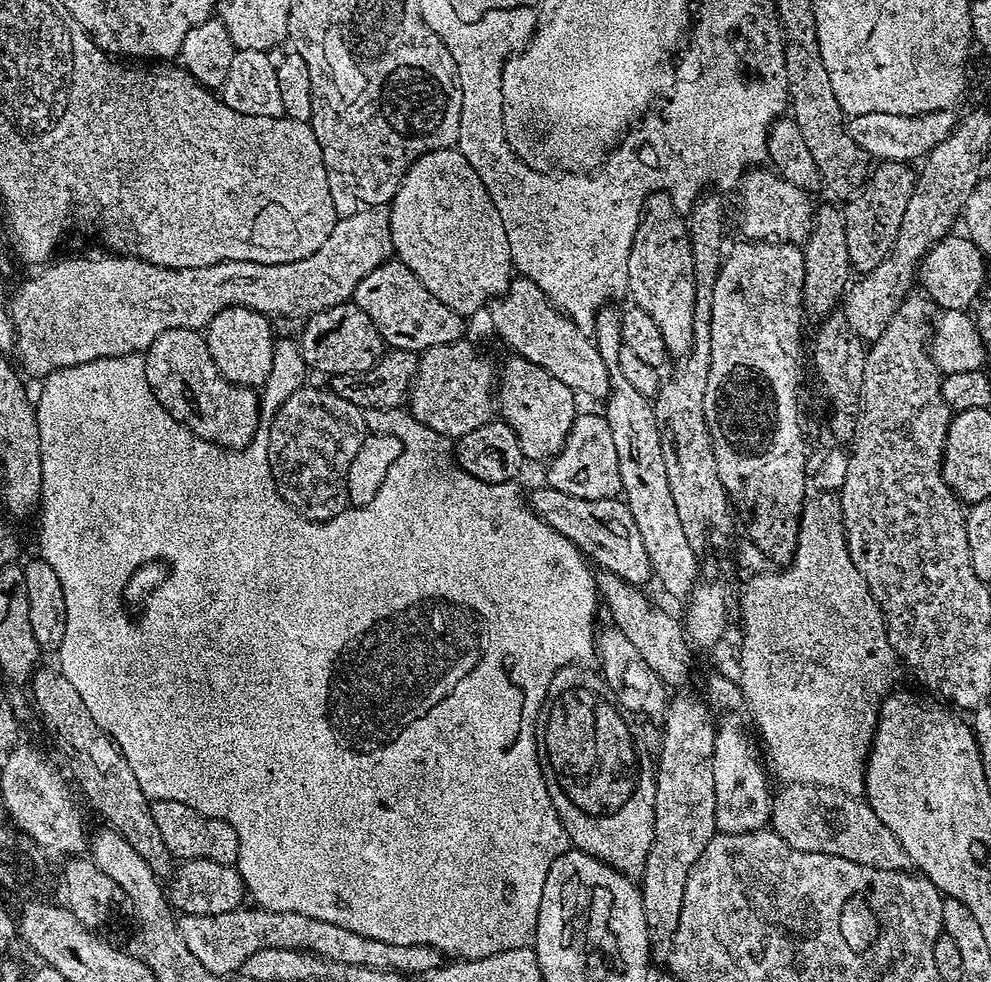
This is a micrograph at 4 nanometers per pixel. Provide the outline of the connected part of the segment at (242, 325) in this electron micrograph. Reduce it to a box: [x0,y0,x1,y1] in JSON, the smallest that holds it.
[203,306,274,389]

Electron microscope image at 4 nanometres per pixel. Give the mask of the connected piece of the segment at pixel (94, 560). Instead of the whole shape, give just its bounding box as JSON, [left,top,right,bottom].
[34,354,598,960]

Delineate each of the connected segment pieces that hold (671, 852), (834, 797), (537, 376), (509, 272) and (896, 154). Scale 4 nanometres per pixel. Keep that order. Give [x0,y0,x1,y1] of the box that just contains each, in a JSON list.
[[638,695,718,961],[770,782,913,872],[494,355,577,461],[388,147,514,318],[846,107,958,162]]

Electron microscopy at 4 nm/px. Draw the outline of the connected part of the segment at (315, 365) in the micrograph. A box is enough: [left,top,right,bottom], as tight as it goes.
[298,302,386,378]

